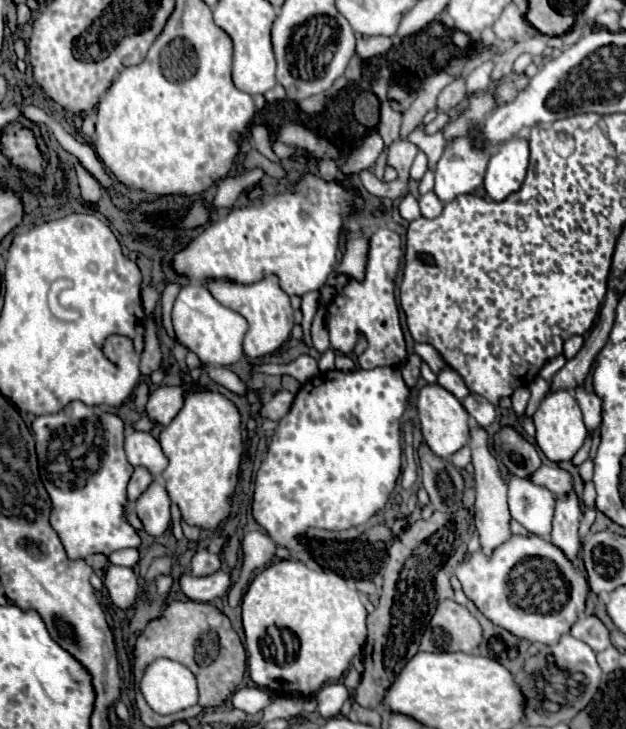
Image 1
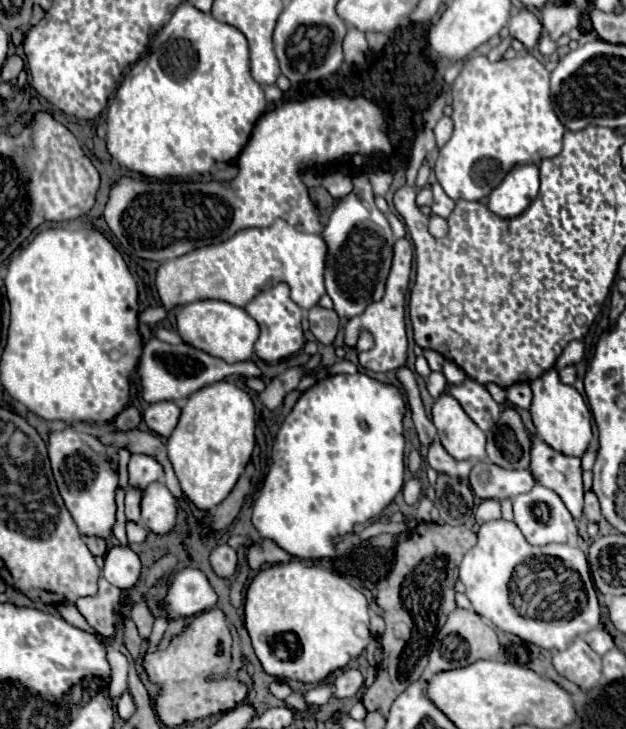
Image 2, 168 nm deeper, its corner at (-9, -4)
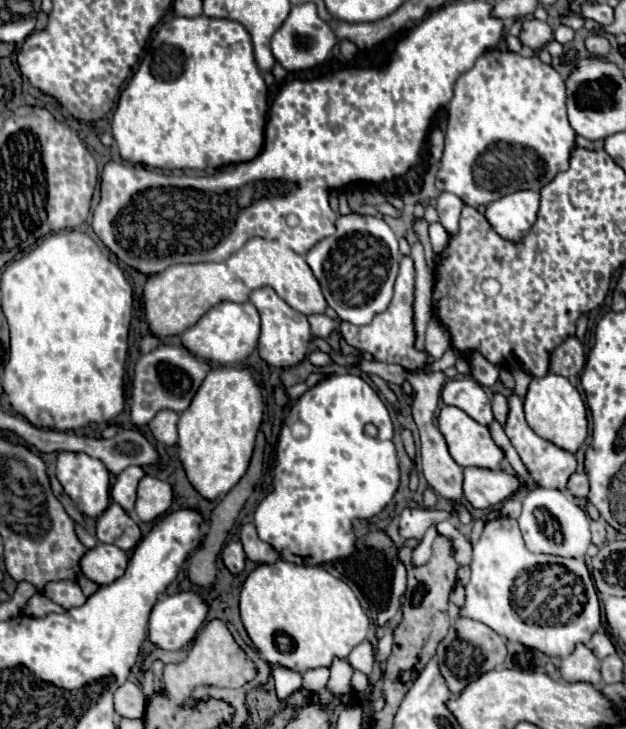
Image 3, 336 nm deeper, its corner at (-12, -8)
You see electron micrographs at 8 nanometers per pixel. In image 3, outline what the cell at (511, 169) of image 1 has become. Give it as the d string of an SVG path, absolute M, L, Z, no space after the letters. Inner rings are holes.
M532 190L514 192L500 198L498 202L488 204L484 216L488 224L504 240L520 242L536 222L538 198L540 198L538 192L532 192Z

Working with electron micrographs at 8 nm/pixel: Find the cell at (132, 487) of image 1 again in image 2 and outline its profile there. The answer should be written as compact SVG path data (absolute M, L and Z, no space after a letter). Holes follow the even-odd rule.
M129 488L125 492L125 516L127 516L127 520L135 520L135 522L141 520L141 496L143 496L143 490L139 490L139 488Z

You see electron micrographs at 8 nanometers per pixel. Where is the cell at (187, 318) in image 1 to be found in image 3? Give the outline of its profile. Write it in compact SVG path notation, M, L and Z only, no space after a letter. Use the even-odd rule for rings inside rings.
M220 302L210 308L192 328L188 328L180 338L184 348L188 348L200 360L210 364L236 364L250 356L256 348L260 336L260 316L252 302Z

